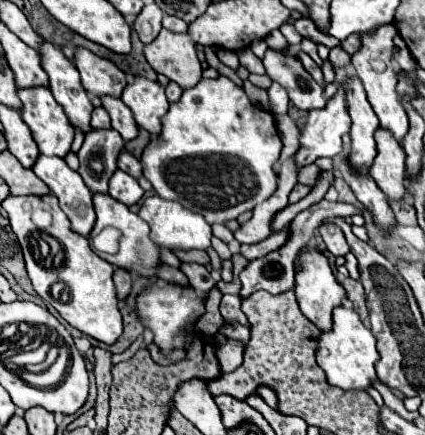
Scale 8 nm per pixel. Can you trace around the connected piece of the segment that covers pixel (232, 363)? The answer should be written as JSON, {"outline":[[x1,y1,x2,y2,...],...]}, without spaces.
{"outline":[[228,341,228,345,224,349,220,349,220,353,216,353,222,373,230,373,230,371,238,369,242,363,242,353,244,353,244,349,240,343]]}

